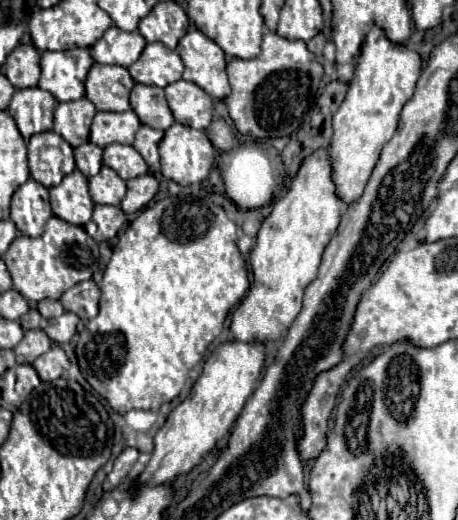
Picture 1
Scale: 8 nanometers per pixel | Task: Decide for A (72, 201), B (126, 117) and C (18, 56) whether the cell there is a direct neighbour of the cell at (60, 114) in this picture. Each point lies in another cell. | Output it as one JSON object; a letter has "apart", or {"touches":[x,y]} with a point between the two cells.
{"A":"apart","B":{"touches":[90,125]},"C":"apart"}

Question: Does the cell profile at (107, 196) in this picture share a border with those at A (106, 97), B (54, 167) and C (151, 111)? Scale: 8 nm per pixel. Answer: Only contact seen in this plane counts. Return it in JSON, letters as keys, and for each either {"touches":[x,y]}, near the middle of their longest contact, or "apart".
{"A":"apart","B":"apart","C":"apart"}

